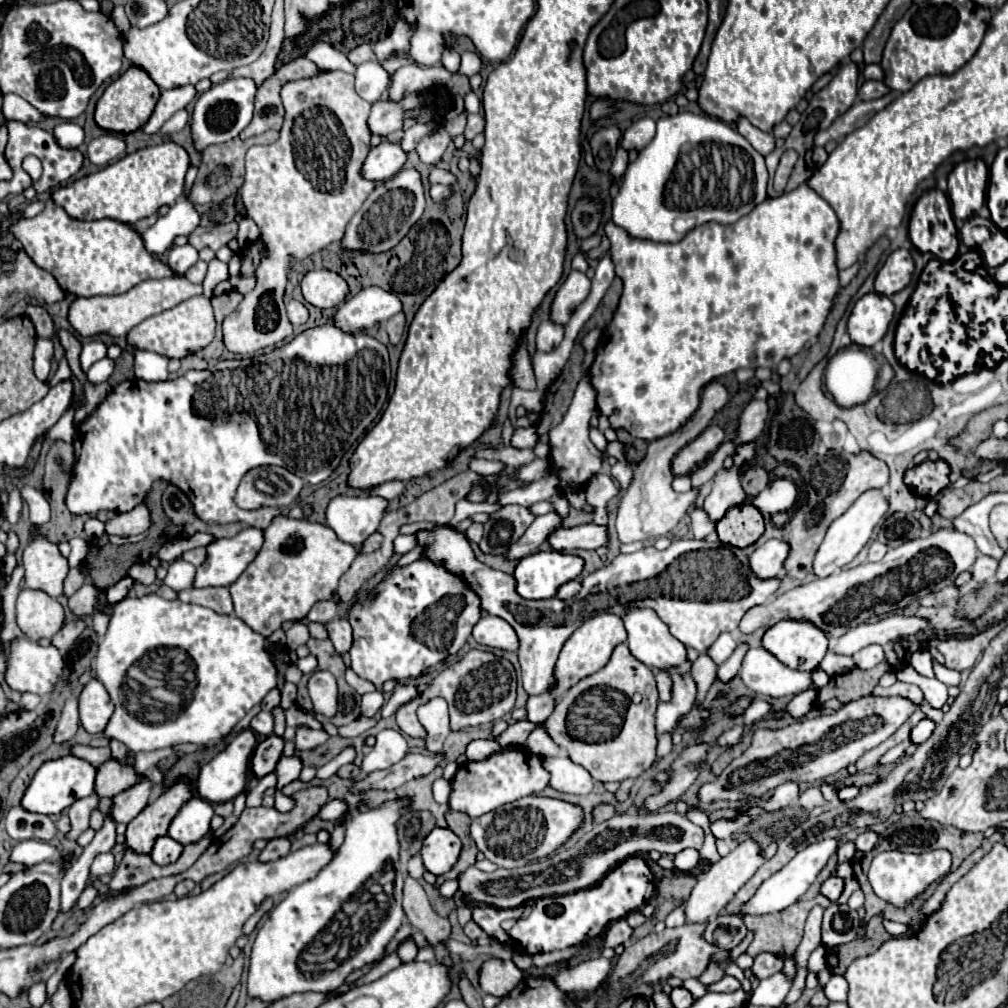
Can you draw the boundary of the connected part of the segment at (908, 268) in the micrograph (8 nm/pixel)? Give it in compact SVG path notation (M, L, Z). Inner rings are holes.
M895 250L887 256L885 264L877 272L875 290L883 296L897 294L909 284L911 274L913 274L913 258L909 250Z

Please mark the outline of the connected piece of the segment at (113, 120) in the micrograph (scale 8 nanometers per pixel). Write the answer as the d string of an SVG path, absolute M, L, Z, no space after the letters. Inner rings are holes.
M131 66L125 74L121 74L115 82L111 82L103 96L99 98L95 106L95 122L99 128L113 132L113 134L131 134L139 128L145 126L149 116L153 114L155 102L159 98L159 88L157 84L147 76L145 70Z

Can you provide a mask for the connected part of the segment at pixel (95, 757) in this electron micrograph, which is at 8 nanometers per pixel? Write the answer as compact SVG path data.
M73 744L69 750L77 758L83 758L93 766L101 766L103 762L107 762L111 758L111 750L109 748L93 748L93 746L85 746L85 744Z

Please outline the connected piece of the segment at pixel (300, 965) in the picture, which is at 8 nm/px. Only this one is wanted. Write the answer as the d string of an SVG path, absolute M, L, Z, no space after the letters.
M397 800L385 802L379 808L369 808L369 812L355 812L347 822L345 840L335 858L313 880L307 880L293 888L273 908L253 942L247 978L249 996L271 1002L295 992L335 990L345 982L345 976L349 972L383 956L387 942L395 936L405 918L405 912L401 908L403 866L399 862L399 842L395 834L395 822L405 810L405 804L407 800Z

